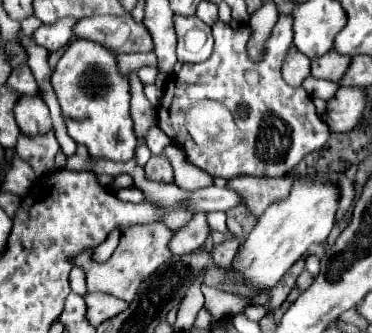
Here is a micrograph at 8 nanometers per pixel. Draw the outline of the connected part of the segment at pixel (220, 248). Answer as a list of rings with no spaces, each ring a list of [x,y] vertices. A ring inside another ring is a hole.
[[[230,237],[230,239],[224,239],[214,245],[212,257],[220,267],[228,269],[228,265],[232,265],[232,257],[236,257],[236,249],[240,249],[240,239]]]

